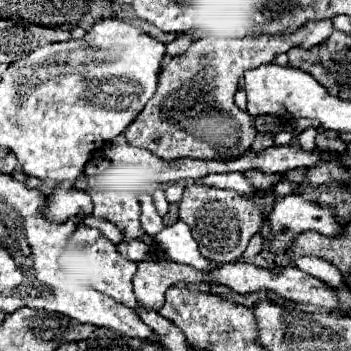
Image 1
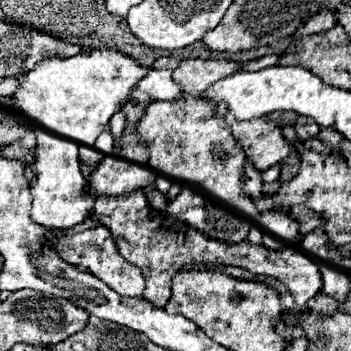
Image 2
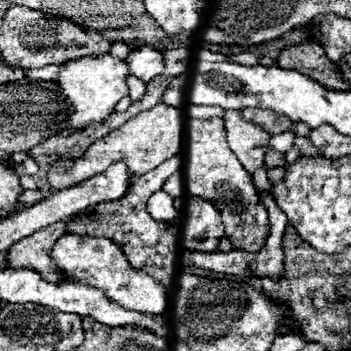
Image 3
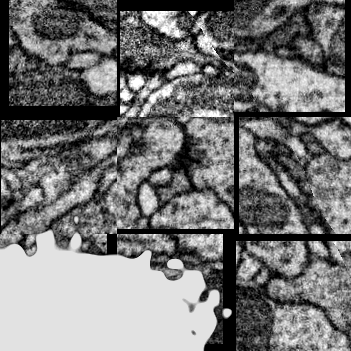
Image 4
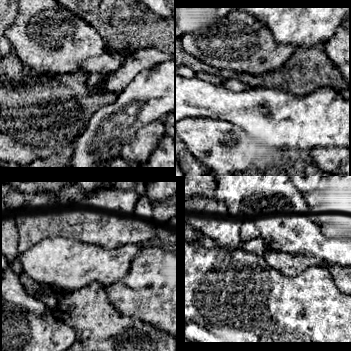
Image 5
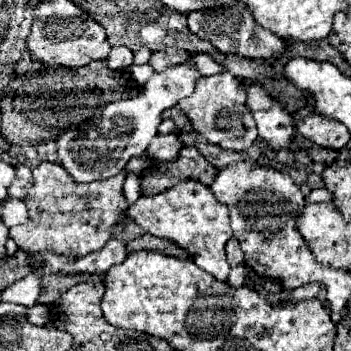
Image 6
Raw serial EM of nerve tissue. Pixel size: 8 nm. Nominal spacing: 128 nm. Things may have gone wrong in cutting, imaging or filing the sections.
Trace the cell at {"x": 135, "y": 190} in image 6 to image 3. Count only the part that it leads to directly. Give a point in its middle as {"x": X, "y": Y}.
{"x": 160, "y": 206}

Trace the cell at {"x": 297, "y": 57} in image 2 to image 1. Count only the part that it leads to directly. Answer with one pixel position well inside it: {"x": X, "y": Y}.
{"x": 345, "y": 64}

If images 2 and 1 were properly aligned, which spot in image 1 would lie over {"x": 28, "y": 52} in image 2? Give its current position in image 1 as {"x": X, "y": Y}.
{"x": 32, "y": 43}

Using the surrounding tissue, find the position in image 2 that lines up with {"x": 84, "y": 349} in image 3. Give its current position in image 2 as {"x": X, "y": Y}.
{"x": 78, "y": 335}

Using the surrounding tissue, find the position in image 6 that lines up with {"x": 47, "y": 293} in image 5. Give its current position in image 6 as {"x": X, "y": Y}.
{"x": 44, "y": 298}

